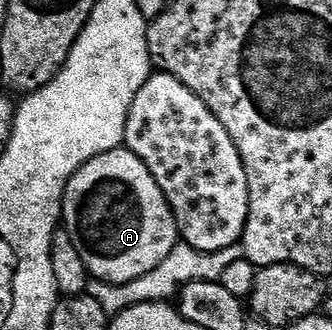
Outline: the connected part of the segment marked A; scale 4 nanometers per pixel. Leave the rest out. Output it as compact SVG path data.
M125 146L92 158L70 179L66 197L62 200L62 220L64 231L75 243L89 275L104 283L124 284L143 278L144 274L156 269L180 242L174 211L170 209L156 178L152 178L148 166L144 166L144 162L140 162L140 158Z

